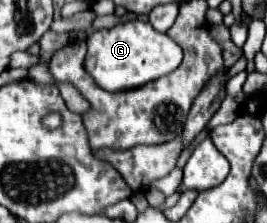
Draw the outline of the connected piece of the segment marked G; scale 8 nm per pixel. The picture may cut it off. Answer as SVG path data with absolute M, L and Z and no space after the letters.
M132 20L116 24L110 30L98 30L88 36L88 54L84 68L94 82L108 90L132 90L156 78L174 72L182 62L182 48L170 40L168 34L156 32L146 20Z

